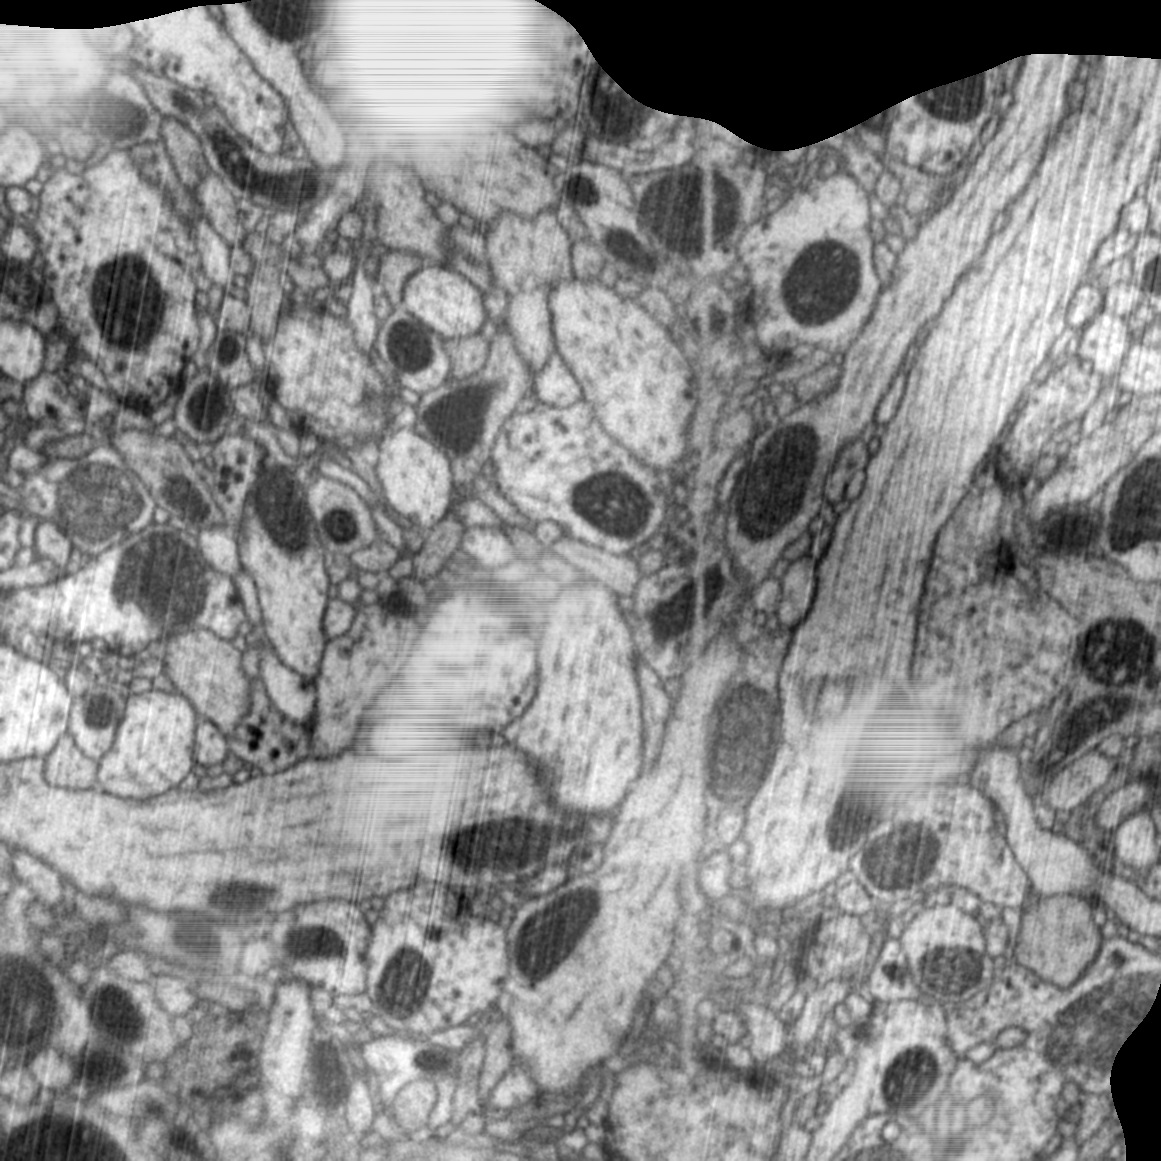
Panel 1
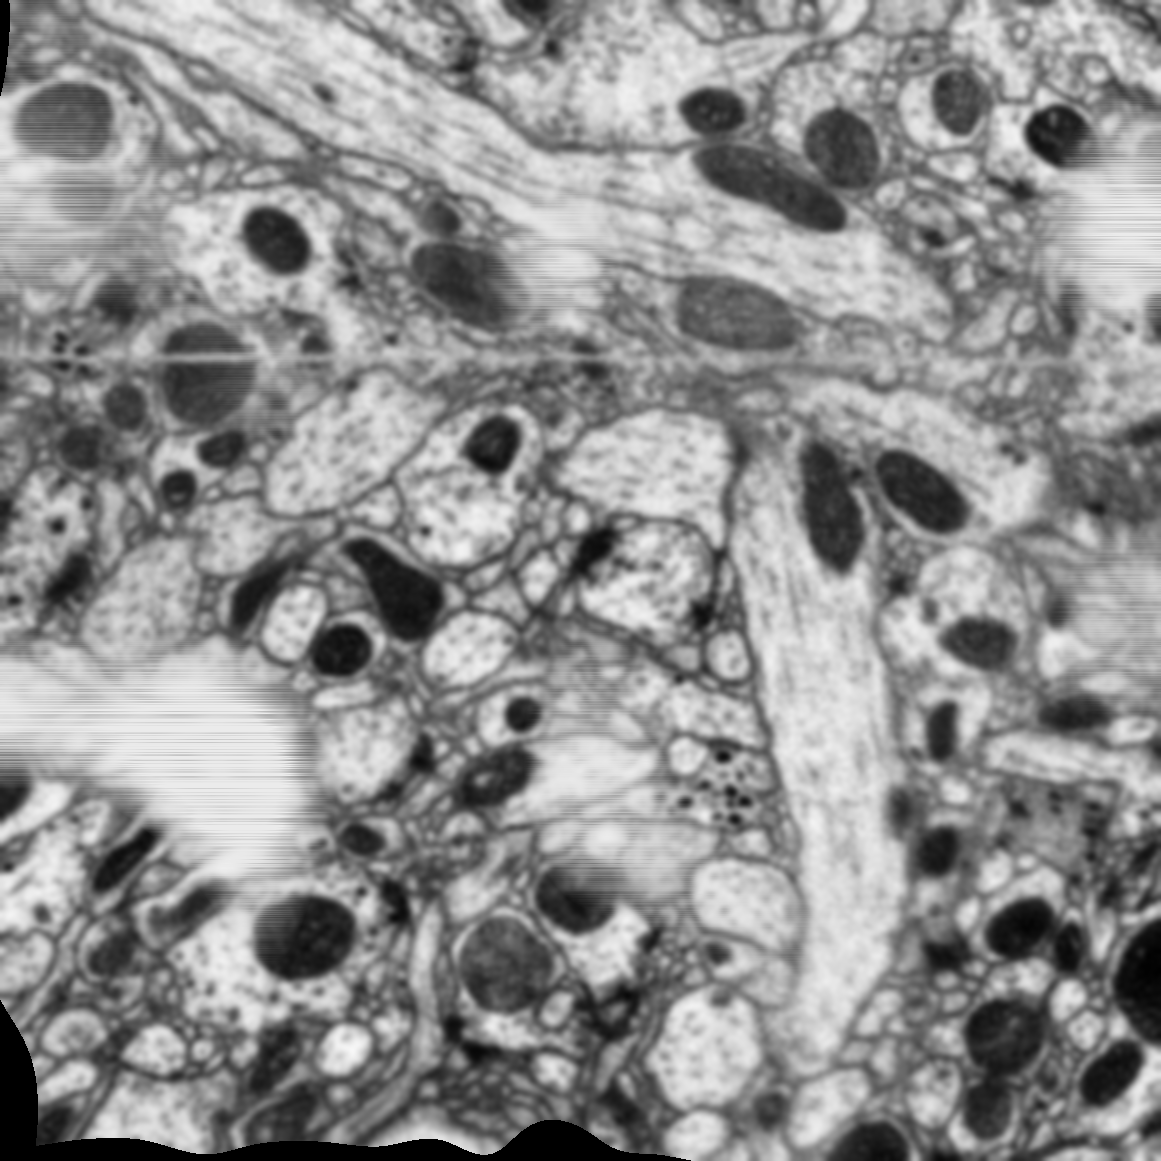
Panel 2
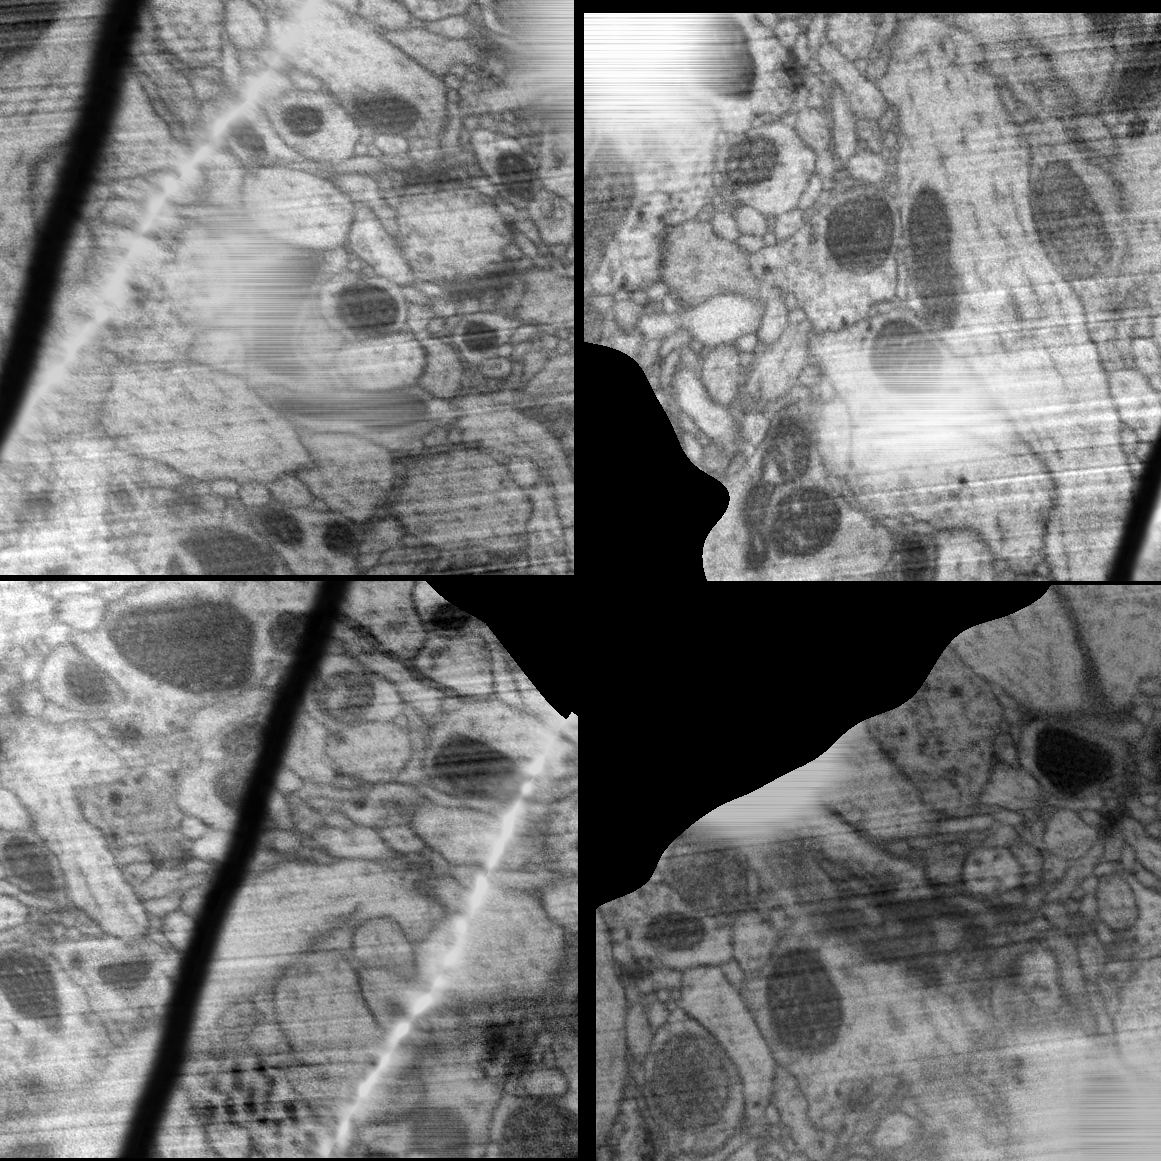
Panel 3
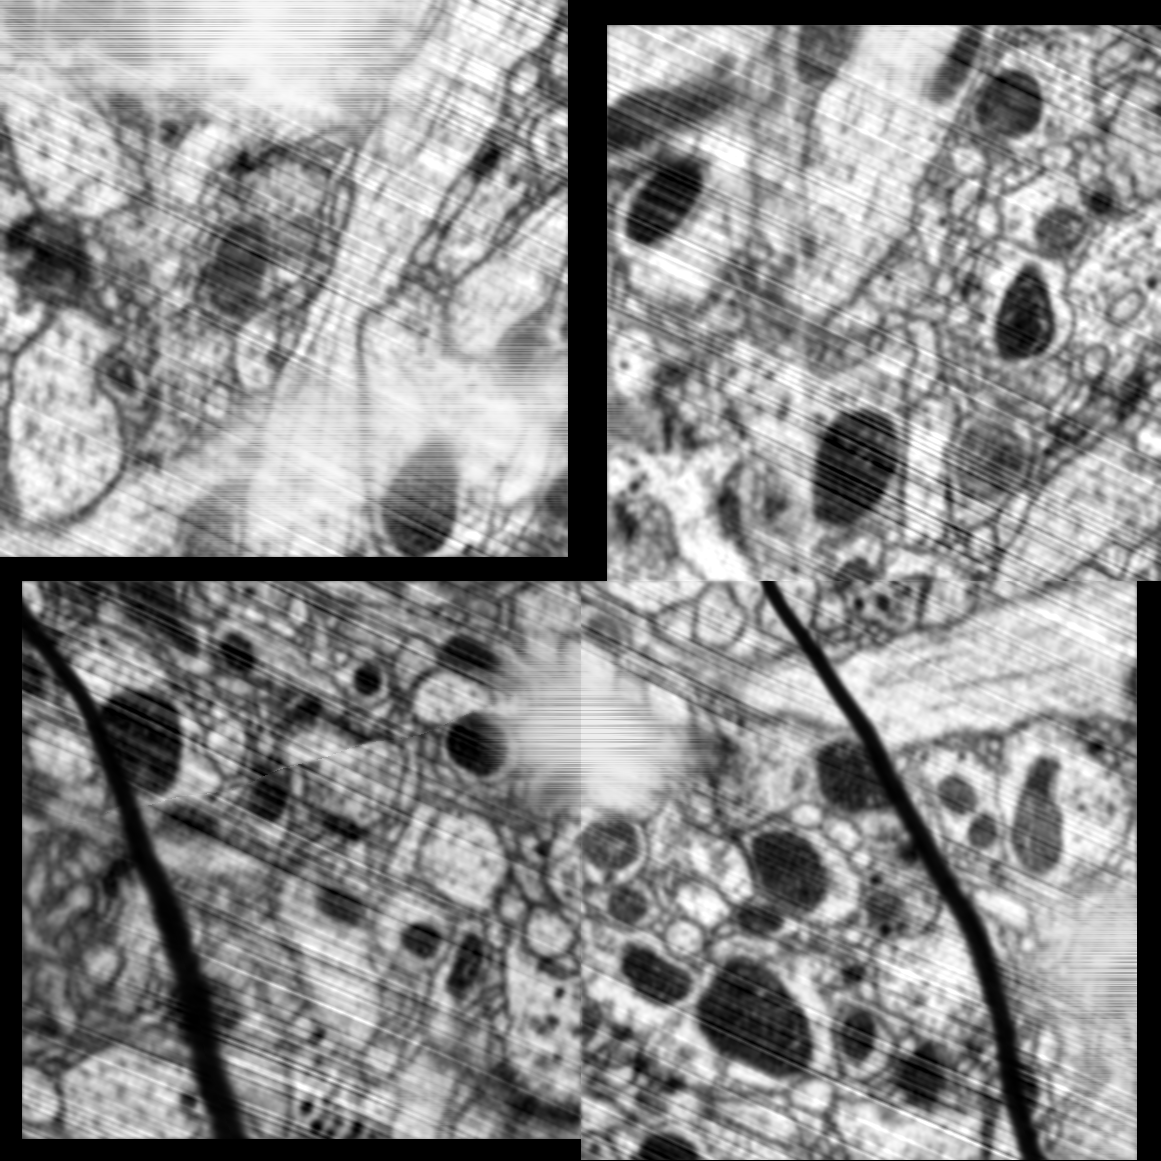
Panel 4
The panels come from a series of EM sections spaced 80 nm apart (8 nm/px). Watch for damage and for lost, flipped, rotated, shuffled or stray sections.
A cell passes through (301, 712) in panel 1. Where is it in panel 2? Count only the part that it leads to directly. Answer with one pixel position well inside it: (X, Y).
(686, 755)

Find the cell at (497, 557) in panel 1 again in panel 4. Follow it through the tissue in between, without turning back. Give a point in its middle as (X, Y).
(545, 933)

